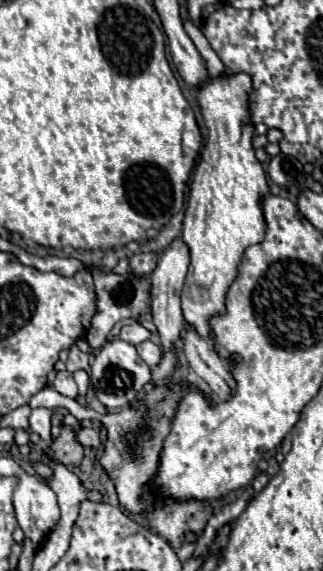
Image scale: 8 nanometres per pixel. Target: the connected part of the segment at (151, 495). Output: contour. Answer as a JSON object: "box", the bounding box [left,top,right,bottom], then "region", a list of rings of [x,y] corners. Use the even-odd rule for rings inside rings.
{"box":[99,383,215,549],"region":[[[175,383],[171,387],[151,387],[143,395],[143,399],[135,401],[127,409],[121,409],[119,413],[99,415],[99,421],[107,429],[105,451],[99,461],[115,485],[115,493],[121,507],[133,515],[143,515],[149,521],[151,533],[167,539],[167,543],[173,549],[179,549],[185,543],[187,533],[201,537],[207,519],[215,511],[211,501],[199,501],[199,499],[179,501],[173,497],[163,499],[163,495],[153,485],[159,471],[163,441],[171,431],[171,421],[175,417],[179,399],[189,389],[193,389],[191,383]]]}

